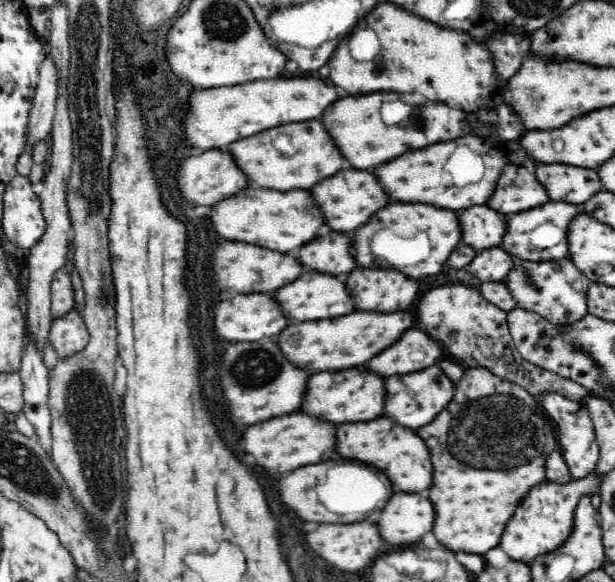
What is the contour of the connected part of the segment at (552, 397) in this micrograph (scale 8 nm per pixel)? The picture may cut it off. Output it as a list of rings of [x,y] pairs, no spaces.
[[[544,391],[535,396],[542,409],[554,421],[559,451],[574,480],[590,475],[596,469],[599,457],[598,440],[592,418],[584,400],[568,399],[557,391]]]

